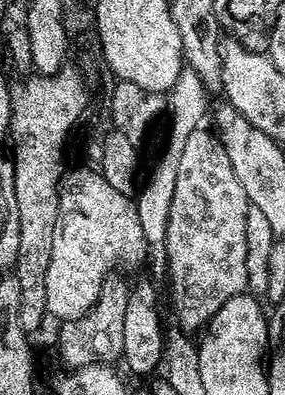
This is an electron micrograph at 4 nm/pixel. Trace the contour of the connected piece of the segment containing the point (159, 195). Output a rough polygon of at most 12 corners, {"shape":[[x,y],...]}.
{"shape":[[185,66],[168,93],[167,148],[135,207],[155,274],[167,269],[167,220],[182,149],[207,114]]}

